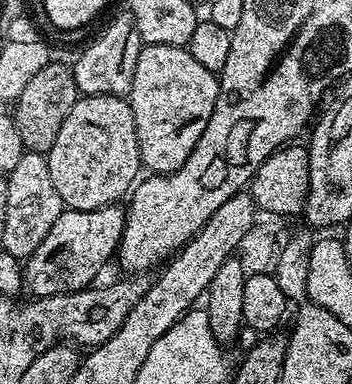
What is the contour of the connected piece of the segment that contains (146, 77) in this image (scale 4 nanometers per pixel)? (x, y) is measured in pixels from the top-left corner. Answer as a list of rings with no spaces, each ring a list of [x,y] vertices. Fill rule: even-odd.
[[[145,44],[136,57],[136,74],[132,76],[132,89],[128,96],[128,102],[132,109],[132,117],[136,121],[136,137],[140,145],[140,157],[142,166],[147,172],[156,175],[170,175],[176,169],[188,161],[188,153],[200,141],[204,129],[208,125],[208,117],[216,109],[216,97],[220,79],[215,72],[204,69],[196,57],[184,47],[173,47],[172,45]]]

